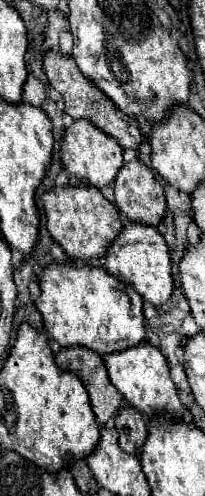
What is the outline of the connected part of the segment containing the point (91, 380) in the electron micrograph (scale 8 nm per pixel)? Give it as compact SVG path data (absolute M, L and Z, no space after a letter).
M68 347L56 353L56 363L62 371L72 371L82 379L90 395L92 411L96 413L96 421L100 425L106 425L118 415L124 399L110 383L104 359L98 353L92 353L90 349Z

